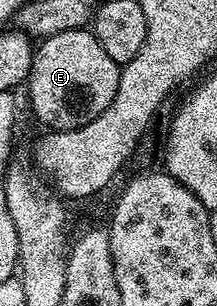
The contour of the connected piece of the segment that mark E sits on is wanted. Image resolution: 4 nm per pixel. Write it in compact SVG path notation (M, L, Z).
M77 28L68 30L64 34L47 36L37 45L32 62L28 81L30 108L40 123L47 124L45 126L47 129L56 132L71 132L80 126L88 126L88 122L92 122L97 116L104 114L104 110L108 110L112 98L116 98L119 75L120 65L112 62L112 58L108 58L108 54L104 54L104 46L100 46L93 31Z

